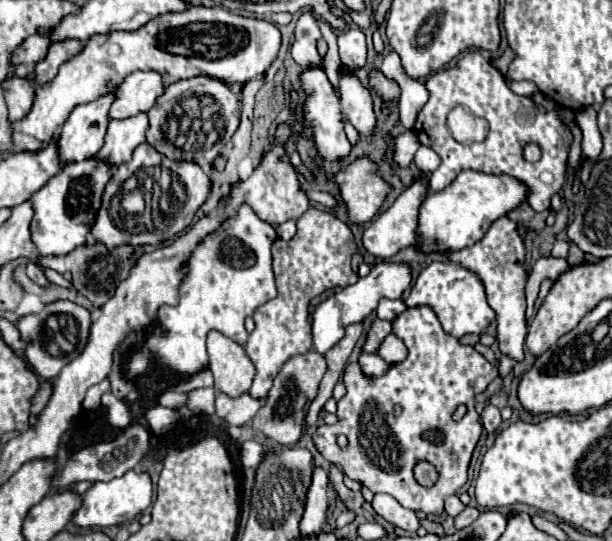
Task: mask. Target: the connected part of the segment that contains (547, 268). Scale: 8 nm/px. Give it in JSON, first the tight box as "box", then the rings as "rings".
{"box":[526,257,570,319],"rings":[[[542,257],[534,263],[530,275],[528,275],[528,283],[526,283],[526,317],[530,319],[534,315],[534,301],[538,297],[538,287],[542,283],[542,279],[558,279],[570,265],[566,263],[566,259],[554,259],[554,257]]]}

